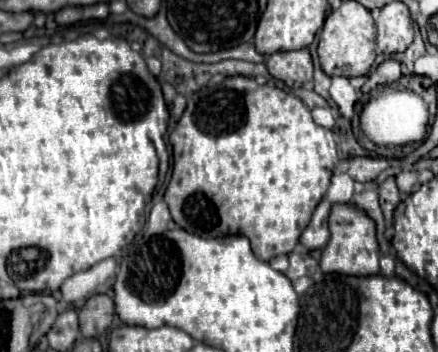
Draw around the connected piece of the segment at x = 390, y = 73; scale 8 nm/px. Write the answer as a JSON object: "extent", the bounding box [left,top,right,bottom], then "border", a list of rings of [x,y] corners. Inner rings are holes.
{"extent":[363,58,401,94],"border":[[[393,58],[381,62],[369,76],[367,76],[367,82],[363,84],[363,92],[367,94],[371,88],[375,88],[377,84],[393,84],[395,80],[401,78],[401,64]]]}

